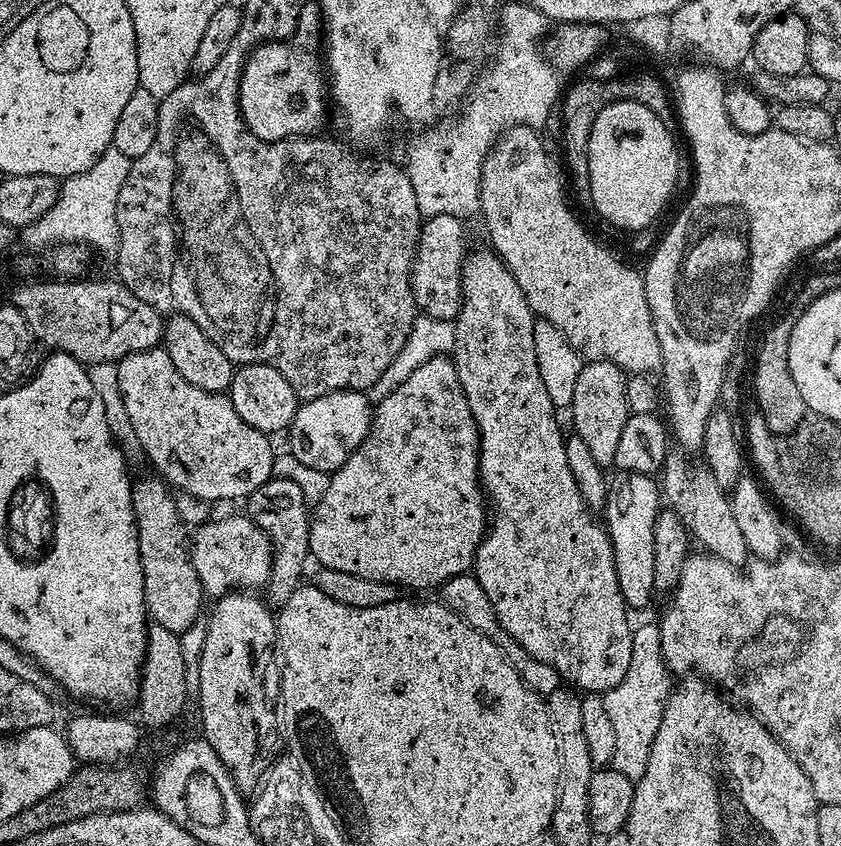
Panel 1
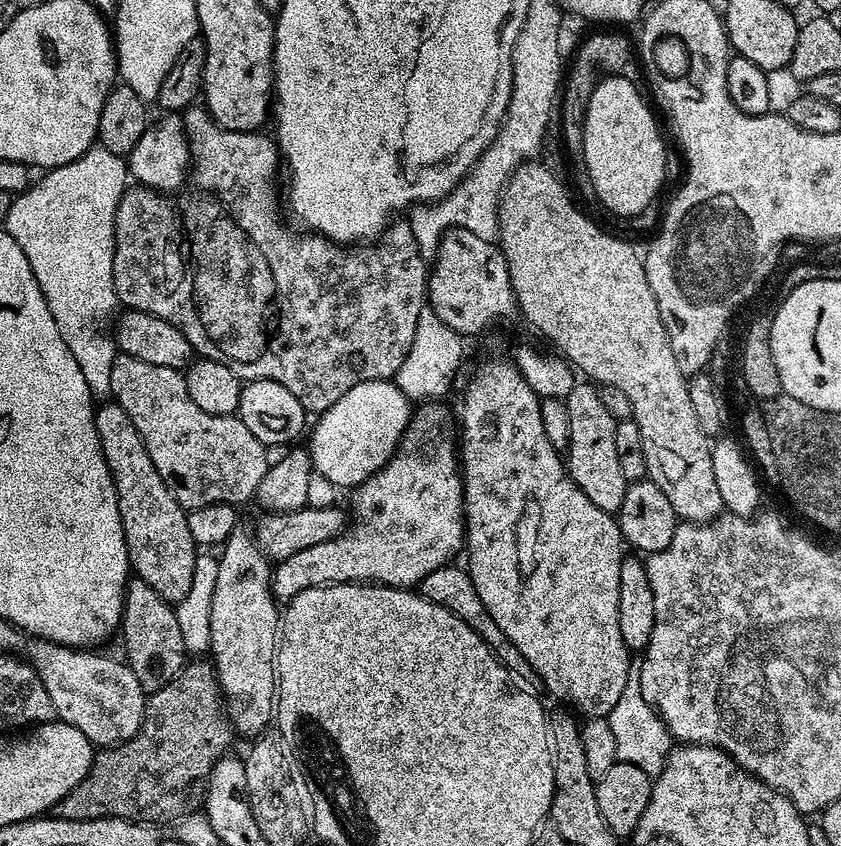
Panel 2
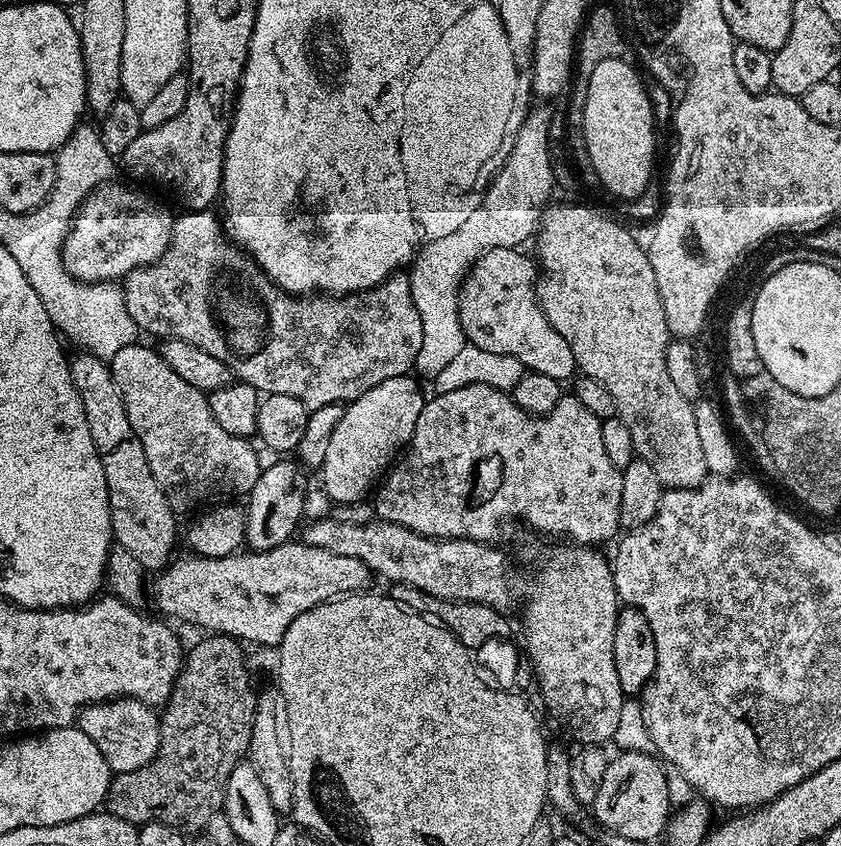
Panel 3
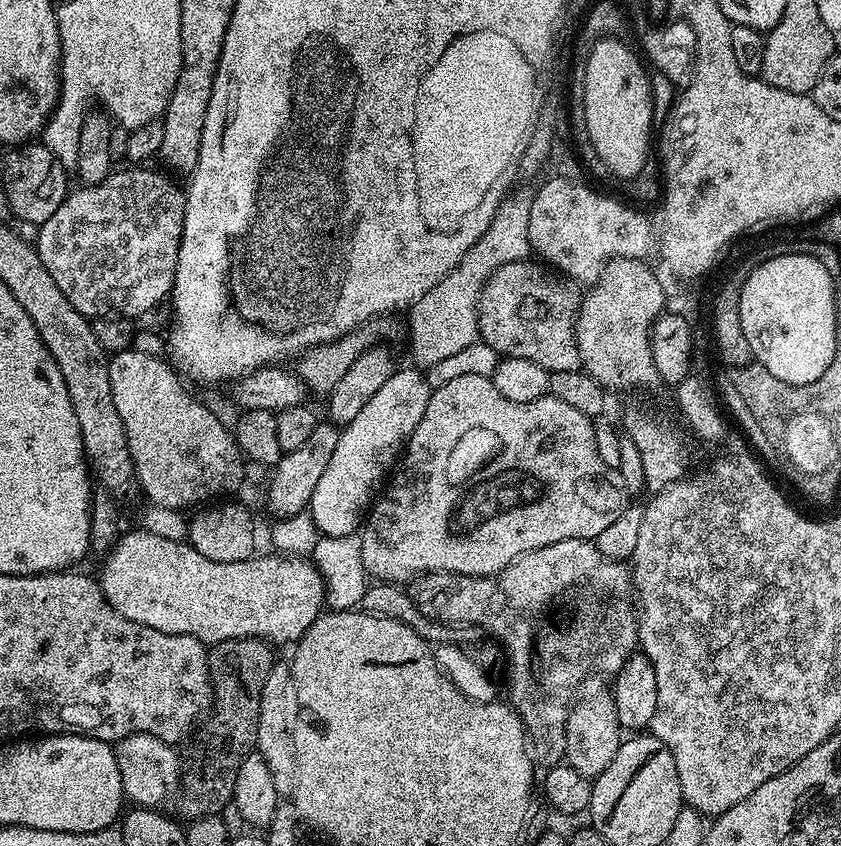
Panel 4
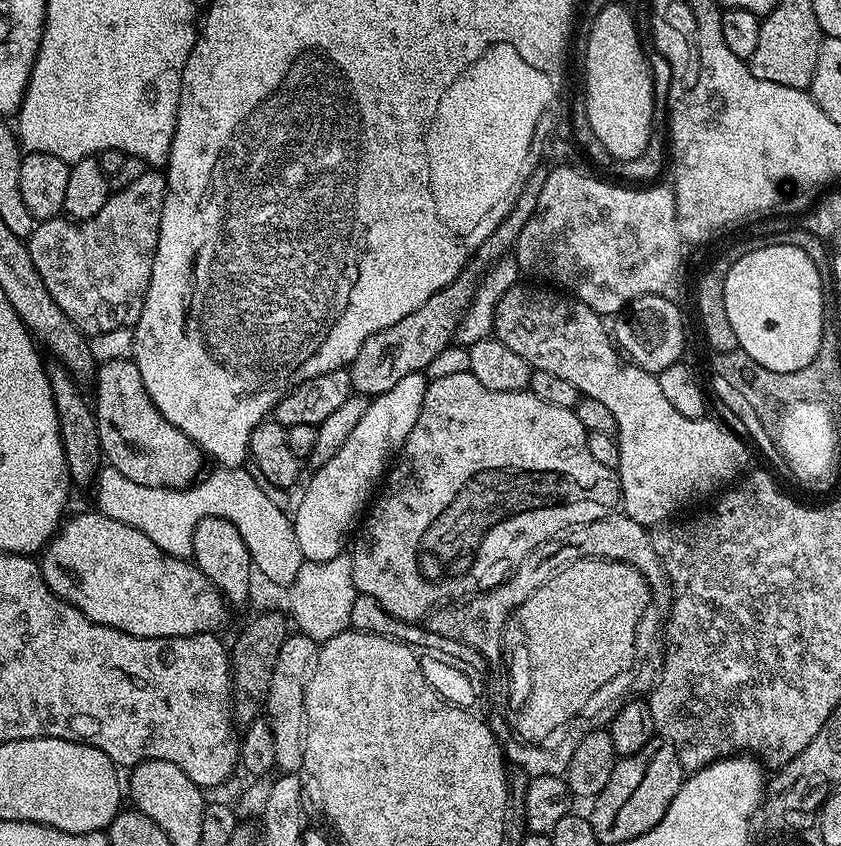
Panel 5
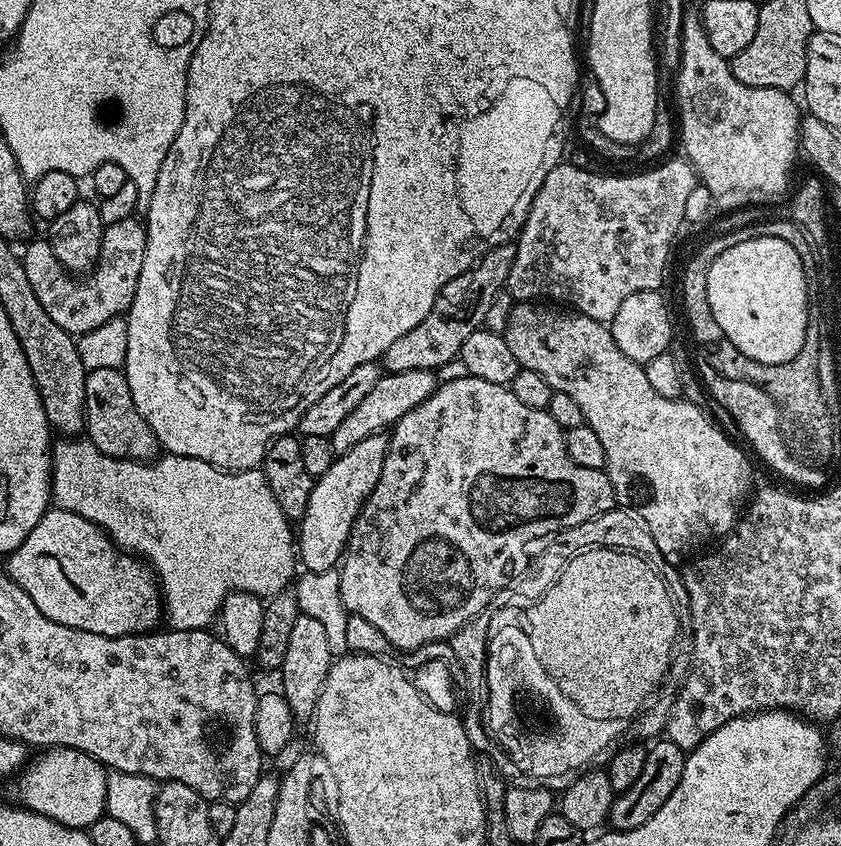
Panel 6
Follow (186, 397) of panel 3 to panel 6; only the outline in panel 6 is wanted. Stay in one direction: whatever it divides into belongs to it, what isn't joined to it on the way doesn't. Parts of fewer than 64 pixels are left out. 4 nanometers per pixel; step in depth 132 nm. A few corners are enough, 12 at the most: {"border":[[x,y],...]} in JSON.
{"border":[[123,371],[86,378],[84,426],[102,454],[161,451]]}

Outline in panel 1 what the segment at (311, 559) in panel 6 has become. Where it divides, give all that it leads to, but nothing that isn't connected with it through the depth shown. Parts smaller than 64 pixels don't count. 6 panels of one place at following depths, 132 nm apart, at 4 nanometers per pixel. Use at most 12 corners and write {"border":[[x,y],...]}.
{"border":[[363,391],[297,407],[286,437],[298,462],[333,473],[364,441]]}

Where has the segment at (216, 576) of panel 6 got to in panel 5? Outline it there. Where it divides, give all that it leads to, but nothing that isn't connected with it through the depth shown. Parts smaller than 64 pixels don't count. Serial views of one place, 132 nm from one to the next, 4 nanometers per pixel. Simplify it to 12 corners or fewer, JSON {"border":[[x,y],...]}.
{"border":[[104,466],[95,507],[166,554],[192,555],[217,516],[257,573],[292,585],[305,562],[293,521],[247,467],[187,488],[130,482]]}

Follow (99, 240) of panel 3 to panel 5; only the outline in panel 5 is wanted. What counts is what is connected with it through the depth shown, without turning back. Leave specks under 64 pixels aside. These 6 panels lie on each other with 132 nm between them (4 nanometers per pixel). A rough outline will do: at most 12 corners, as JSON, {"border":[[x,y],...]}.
{"border":[[146,170],[94,218],[26,243],[85,335],[140,320],[165,175]]}

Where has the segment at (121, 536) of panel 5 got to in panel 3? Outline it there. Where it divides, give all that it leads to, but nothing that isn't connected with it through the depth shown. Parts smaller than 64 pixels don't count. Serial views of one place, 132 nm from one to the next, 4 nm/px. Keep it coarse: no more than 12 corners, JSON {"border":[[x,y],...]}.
{"border":[[289,542],[173,559],[165,617],[278,646],[369,587],[356,556]]}

